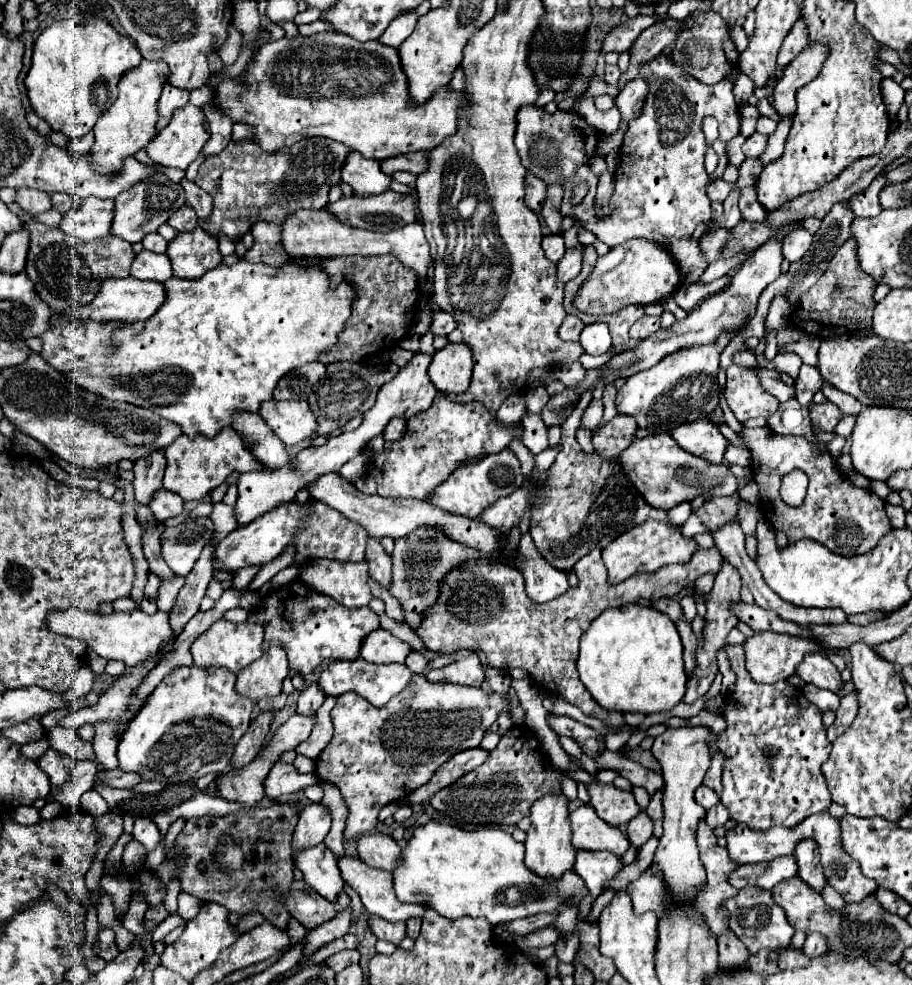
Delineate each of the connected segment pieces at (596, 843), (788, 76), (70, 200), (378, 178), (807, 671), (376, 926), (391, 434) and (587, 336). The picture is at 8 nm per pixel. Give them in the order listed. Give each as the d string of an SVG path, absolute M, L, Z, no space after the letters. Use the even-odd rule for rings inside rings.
M589 805L577 807L569 815L573 825L573 847L587 851L609 851L621 857L629 847L629 839L619 827L607 825Z
M809 45L791 61L785 69L783 75L777 79L775 89L773 89L773 109L779 113L781 119L787 119L795 113L795 91L809 83L819 71L821 65L827 57L827 49L823 45Z
M55 193L53 195L53 209L61 211L61 213L67 213L67 209L73 209L77 205L79 205L79 201L75 197L67 197L65 193Z
M351 151L345 165L341 179L353 187L355 197L371 197L385 193L391 185L391 177L381 171L381 163L375 159L365 159L361 153Z
M819 653L807 655L803 659L803 663L799 665L797 675L805 683L813 683L815 687L827 689L827 691L833 691L833 693L841 691L841 687L843 687L841 673L835 669L835 665L827 657L823 657Z
M369 917L367 919L367 923L371 925L371 929L375 931L375 935L377 935L377 939L383 939L383 941L391 941L391 943L395 943L395 945L399 945L405 937L407 937L407 933L405 933L405 923L389 923L389 921L385 921L385 919L381 919L381 917Z
M395 417L395 419L389 421L387 429L383 431L383 439L385 439L387 443L391 443L391 441L399 441L399 439L403 439L405 433L407 433L407 421Z
M605 323L585 325L585 329L581 333L581 345L583 345L585 353L589 353L589 355L605 355L611 347L609 327Z

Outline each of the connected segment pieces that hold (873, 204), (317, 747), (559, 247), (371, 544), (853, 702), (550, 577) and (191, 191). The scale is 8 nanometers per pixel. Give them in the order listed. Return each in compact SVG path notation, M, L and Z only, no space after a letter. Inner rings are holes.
M879 173L863 193L849 197L847 205L849 205L849 209L853 209L855 217L875 217L881 211L879 191L885 187L885 175L887 173Z
M329 695L325 699L325 703L317 711L319 713L317 715L317 723L319 725L315 725L313 731L311 731L311 735L295 749L297 753L301 753L301 755L305 755L309 759L317 759L319 753L327 747L327 743L331 741L331 735L333 735L333 725L331 725L329 711L335 707L335 703L337 703L337 697L333 697L333 695Z
M545 235L543 237L543 251L545 251L547 259L557 263L563 257L563 253L565 253L563 235Z
M367 537L367 553L365 553L365 559L371 561L371 577L375 581L379 581L385 589L389 587L391 583L391 557L385 553L383 545L379 539L375 537Z
M851 691L841 699L841 707L837 709L837 719L827 729L829 731L829 741L835 741L837 737L833 737L833 735L841 735L853 723L855 715L857 715L857 709L859 709L859 695L855 691Z
M528 532L521 536L515 567L525 577L525 591L535 603L547 603L569 589L567 575L541 557Z
M183 179L181 181L183 189L185 189L185 195L187 195L187 205L191 205L197 213L199 219L207 219L211 215L211 209L213 209L213 201L211 201L211 195L205 193L203 189L199 189L193 181L189 179Z

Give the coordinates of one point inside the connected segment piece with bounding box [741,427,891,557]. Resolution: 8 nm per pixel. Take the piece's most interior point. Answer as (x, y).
(849, 520)

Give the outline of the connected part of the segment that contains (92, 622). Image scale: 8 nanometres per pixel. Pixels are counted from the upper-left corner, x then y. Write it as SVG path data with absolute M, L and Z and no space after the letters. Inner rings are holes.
M71 607L67 611L53 611L47 617L47 623L51 631L69 635L73 639L83 639L89 649L93 649L97 655L105 659L117 659L123 661L127 667L137 667L145 661L163 661L167 653L173 651L177 643L177 635L171 629L169 613L157 611L155 615L147 615L141 609L133 609L131 613L111 613L111 615L95 615L79 611L77 607Z

